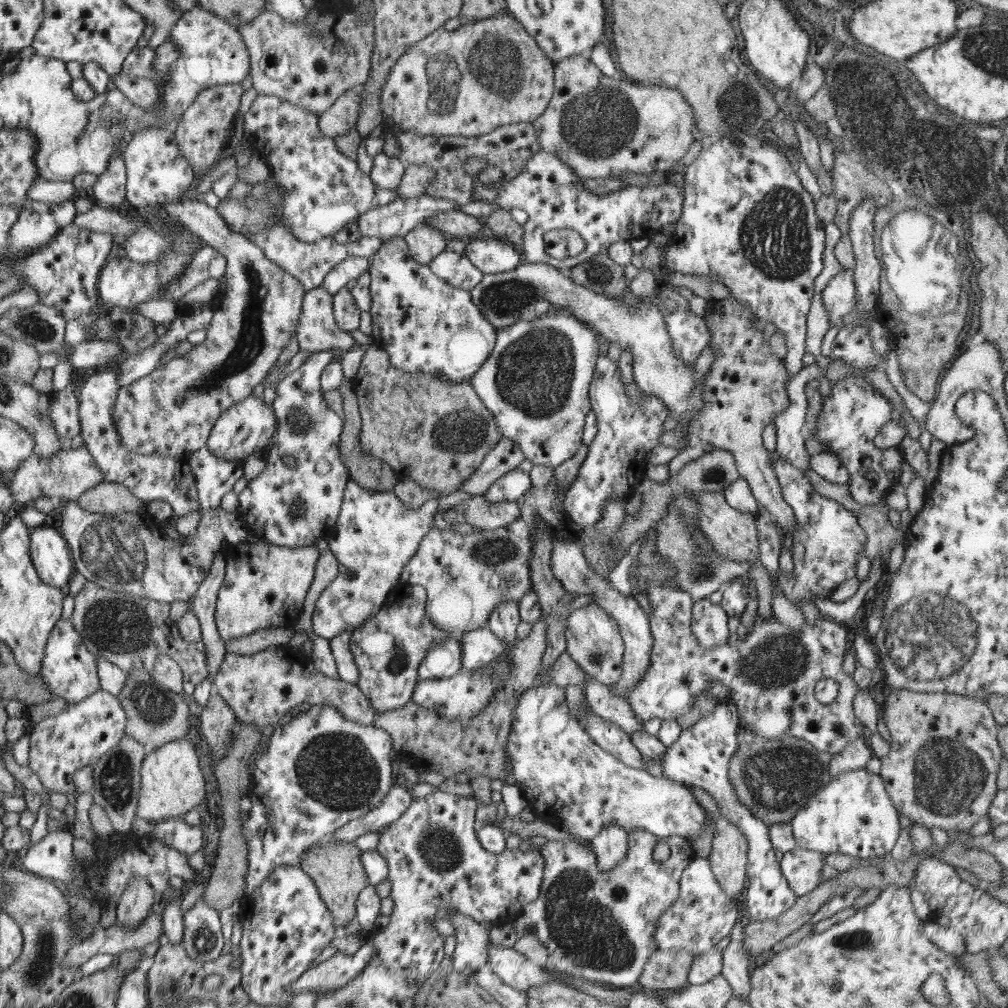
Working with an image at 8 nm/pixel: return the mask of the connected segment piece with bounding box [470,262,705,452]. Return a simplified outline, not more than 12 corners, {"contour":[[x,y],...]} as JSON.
{"contour":[[523,262],[484,275],[472,303],[496,329],[570,308],[632,354],[636,384],[680,420],[704,408],[658,305],[628,307]]}

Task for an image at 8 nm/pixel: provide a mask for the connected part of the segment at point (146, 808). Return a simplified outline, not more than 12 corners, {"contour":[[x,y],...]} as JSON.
{"contour":[[187,737],[148,750],[136,815],[150,824],[204,800]]}

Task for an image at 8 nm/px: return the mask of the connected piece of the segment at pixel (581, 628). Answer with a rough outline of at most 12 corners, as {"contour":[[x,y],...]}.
{"contour":[[594,602],[566,618],[566,652],[590,677],[623,676],[626,644]]}

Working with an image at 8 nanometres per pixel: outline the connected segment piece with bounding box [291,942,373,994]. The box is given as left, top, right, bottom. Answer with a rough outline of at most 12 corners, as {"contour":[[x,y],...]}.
{"contour":[[364,943],[310,968],[291,992],[332,991],[357,978],[372,958]]}

